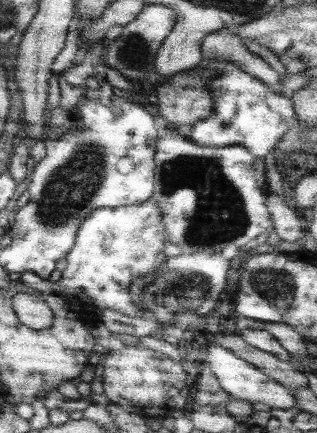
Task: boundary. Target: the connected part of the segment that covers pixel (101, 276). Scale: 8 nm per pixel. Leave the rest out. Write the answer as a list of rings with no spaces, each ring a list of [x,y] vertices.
[[[149,199],[138,205],[119,206],[118,208],[98,208],[96,210],[92,210],[92,212],[90,212],[90,214],[88,214],[82,222],[80,222],[80,226],[78,226],[78,230],[76,230],[74,242],[69,248],[69,254],[64,259],[65,268],[62,270],[60,279],[54,284],[54,293],[65,293],[67,295],[74,294],[76,296],[78,293],[82,292],[89,299],[88,302],[96,306],[96,308],[101,311],[108,309],[123,314],[124,316],[136,316],[136,318],[146,317],[148,315],[148,311],[139,309],[138,306],[134,305],[132,299],[128,297],[128,286],[130,286],[130,280],[132,280],[132,278],[138,278],[138,276],[152,273],[153,269],[158,269],[167,260],[167,257],[163,254],[162,248],[162,246],[166,244],[166,241],[166,231],[164,231],[164,225],[162,225],[162,215],[160,215],[160,211],[156,209],[154,200]]]

